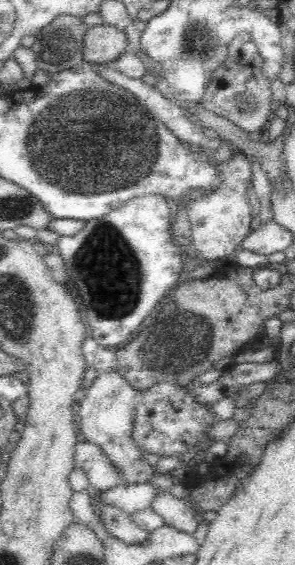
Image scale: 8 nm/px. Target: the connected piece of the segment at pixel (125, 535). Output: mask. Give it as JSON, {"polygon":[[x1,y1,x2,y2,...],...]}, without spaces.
{"polygon":[[95,491,95,505,97,506,96,517,110,535,121,539,124,543,142,543,148,539,149,533,137,526,129,513,122,511,115,505,102,503,101,493]]}

